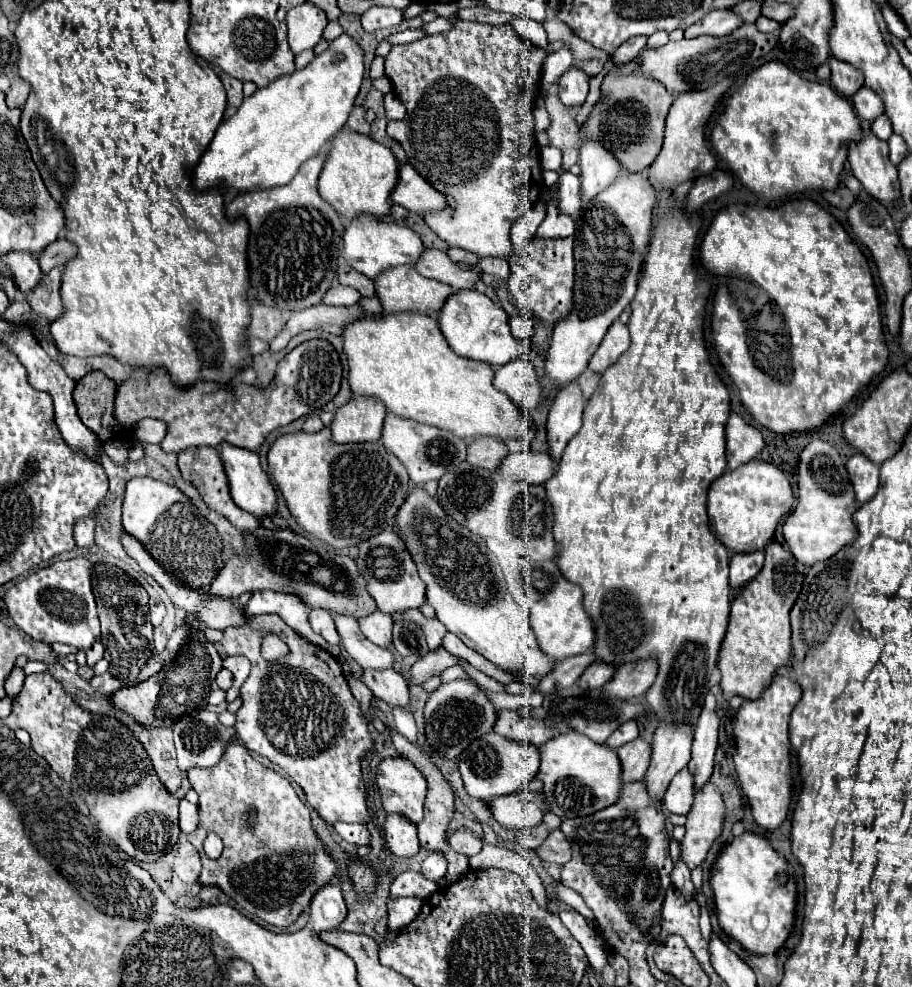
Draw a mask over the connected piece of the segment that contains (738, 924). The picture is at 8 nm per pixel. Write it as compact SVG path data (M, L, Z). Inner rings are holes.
M744 832L728 842L710 876L710 888L714 892L714 906L720 928L738 940L744 950L752 954L774 954L786 942L796 908L796 882L788 878L788 864L766 838Z

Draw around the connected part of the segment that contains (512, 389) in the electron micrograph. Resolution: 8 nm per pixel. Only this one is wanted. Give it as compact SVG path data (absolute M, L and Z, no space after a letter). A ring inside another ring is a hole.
M516 358L494 372L494 386L504 392L520 410L534 410L540 400L540 380L536 378L534 366Z

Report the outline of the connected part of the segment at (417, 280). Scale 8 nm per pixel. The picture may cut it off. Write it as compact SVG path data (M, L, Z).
M410 264L404 266L394 266L386 268L380 276L374 278L376 284L376 296L384 308L384 314L396 314L396 312L420 312L420 314L430 314L434 316L446 298L452 294L452 288L440 280L424 278L420 276Z

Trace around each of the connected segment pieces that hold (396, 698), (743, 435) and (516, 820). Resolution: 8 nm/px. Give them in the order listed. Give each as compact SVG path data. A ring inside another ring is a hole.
M364 668L362 682L374 692L374 696L384 700L386 704L398 704L408 710L408 684L394 668Z
M730 414L726 426L726 460L728 468L738 468L740 464L756 458L764 448L764 438L758 428L746 424L738 414Z
M520 790L510 796L494 798L488 802L494 820L508 830L522 830L540 824L544 812L548 810L540 792Z

